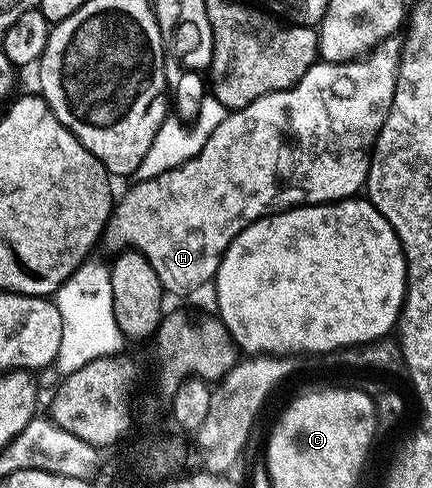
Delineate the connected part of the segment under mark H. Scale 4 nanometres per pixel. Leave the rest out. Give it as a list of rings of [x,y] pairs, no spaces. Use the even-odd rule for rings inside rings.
[[[385,39],[368,57],[352,63],[318,61],[289,90],[272,91],[245,108],[230,110],[223,125],[207,137],[207,145],[191,161],[157,179],[134,182],[133,188],[116,200],[103,232],[103,247],[105,243],[112,253],[128,248],[147,257],[166,292],[193,291],[216,276],[231,241],[255,220],[298,205],[354,198],[369,178],[369,157],[395,97],[398,58],[398,40]]]

